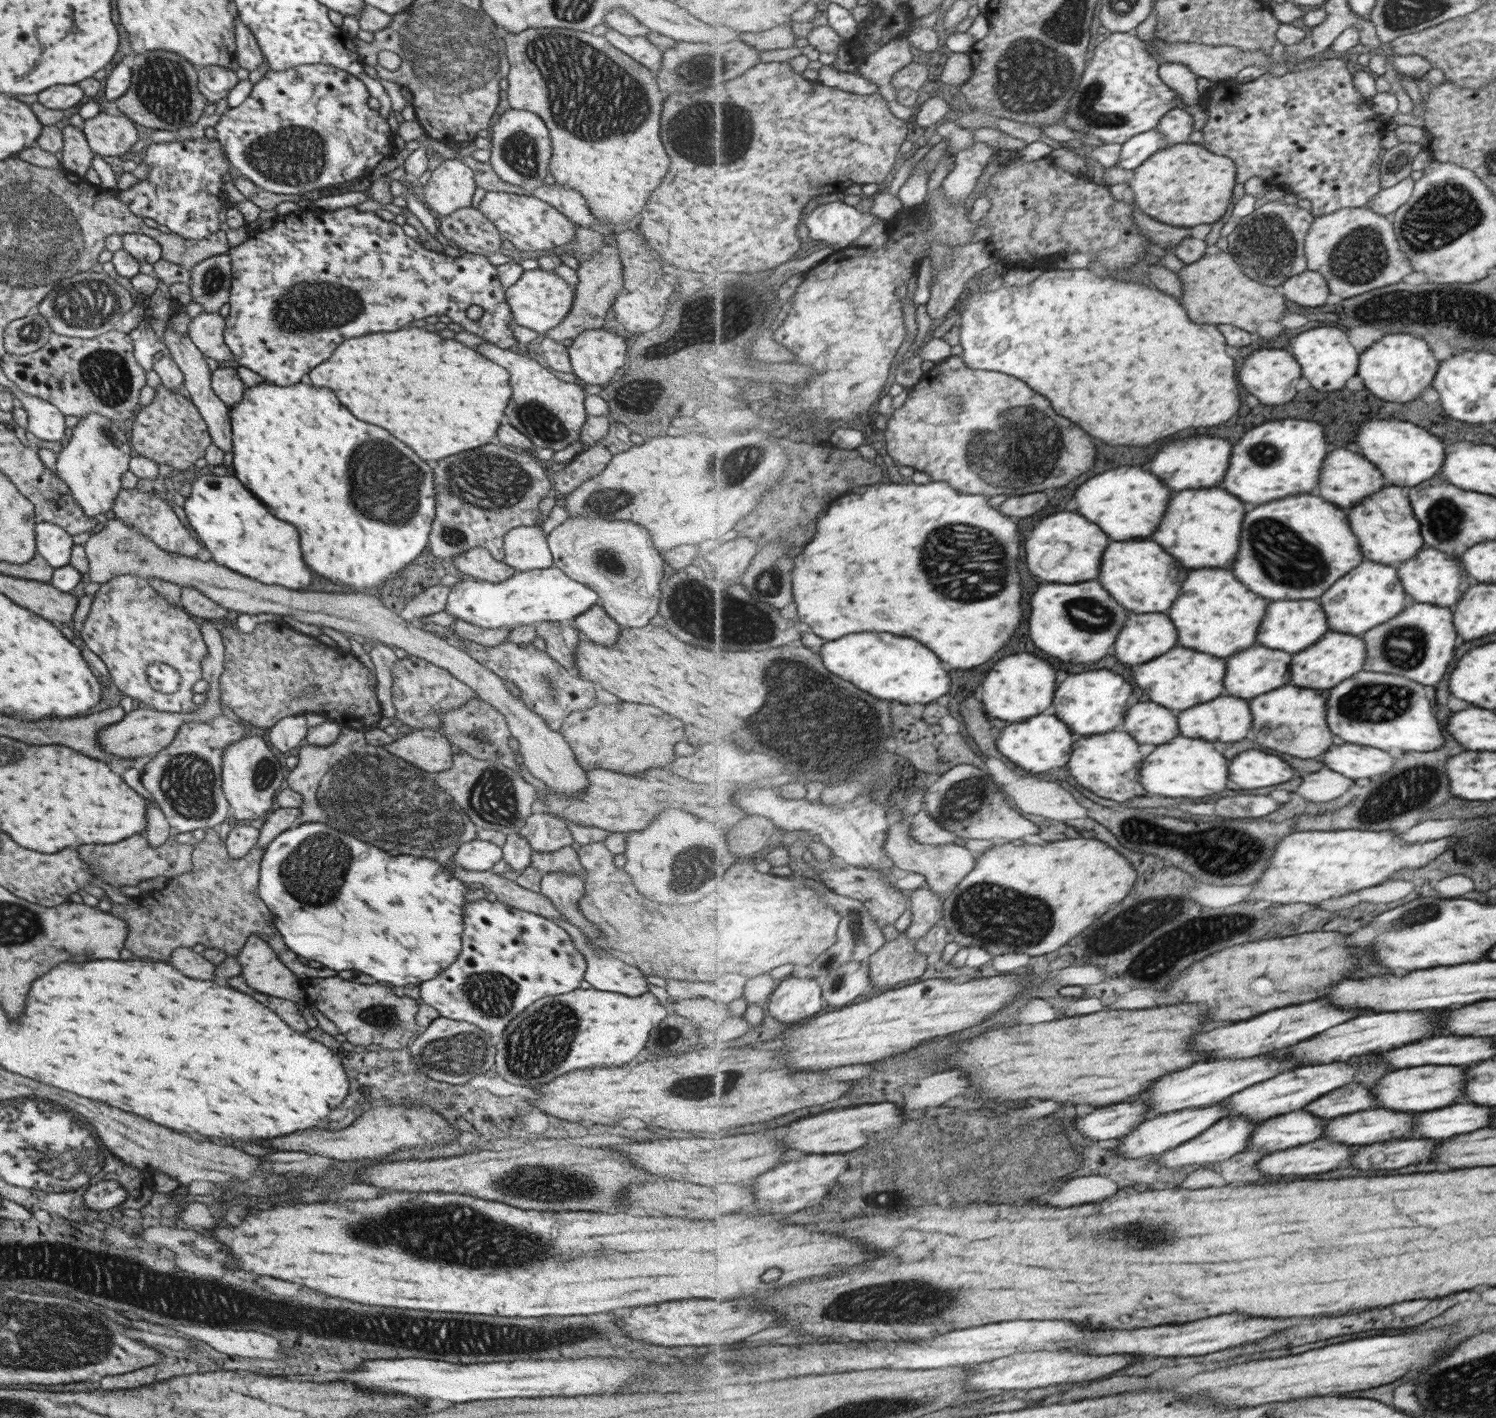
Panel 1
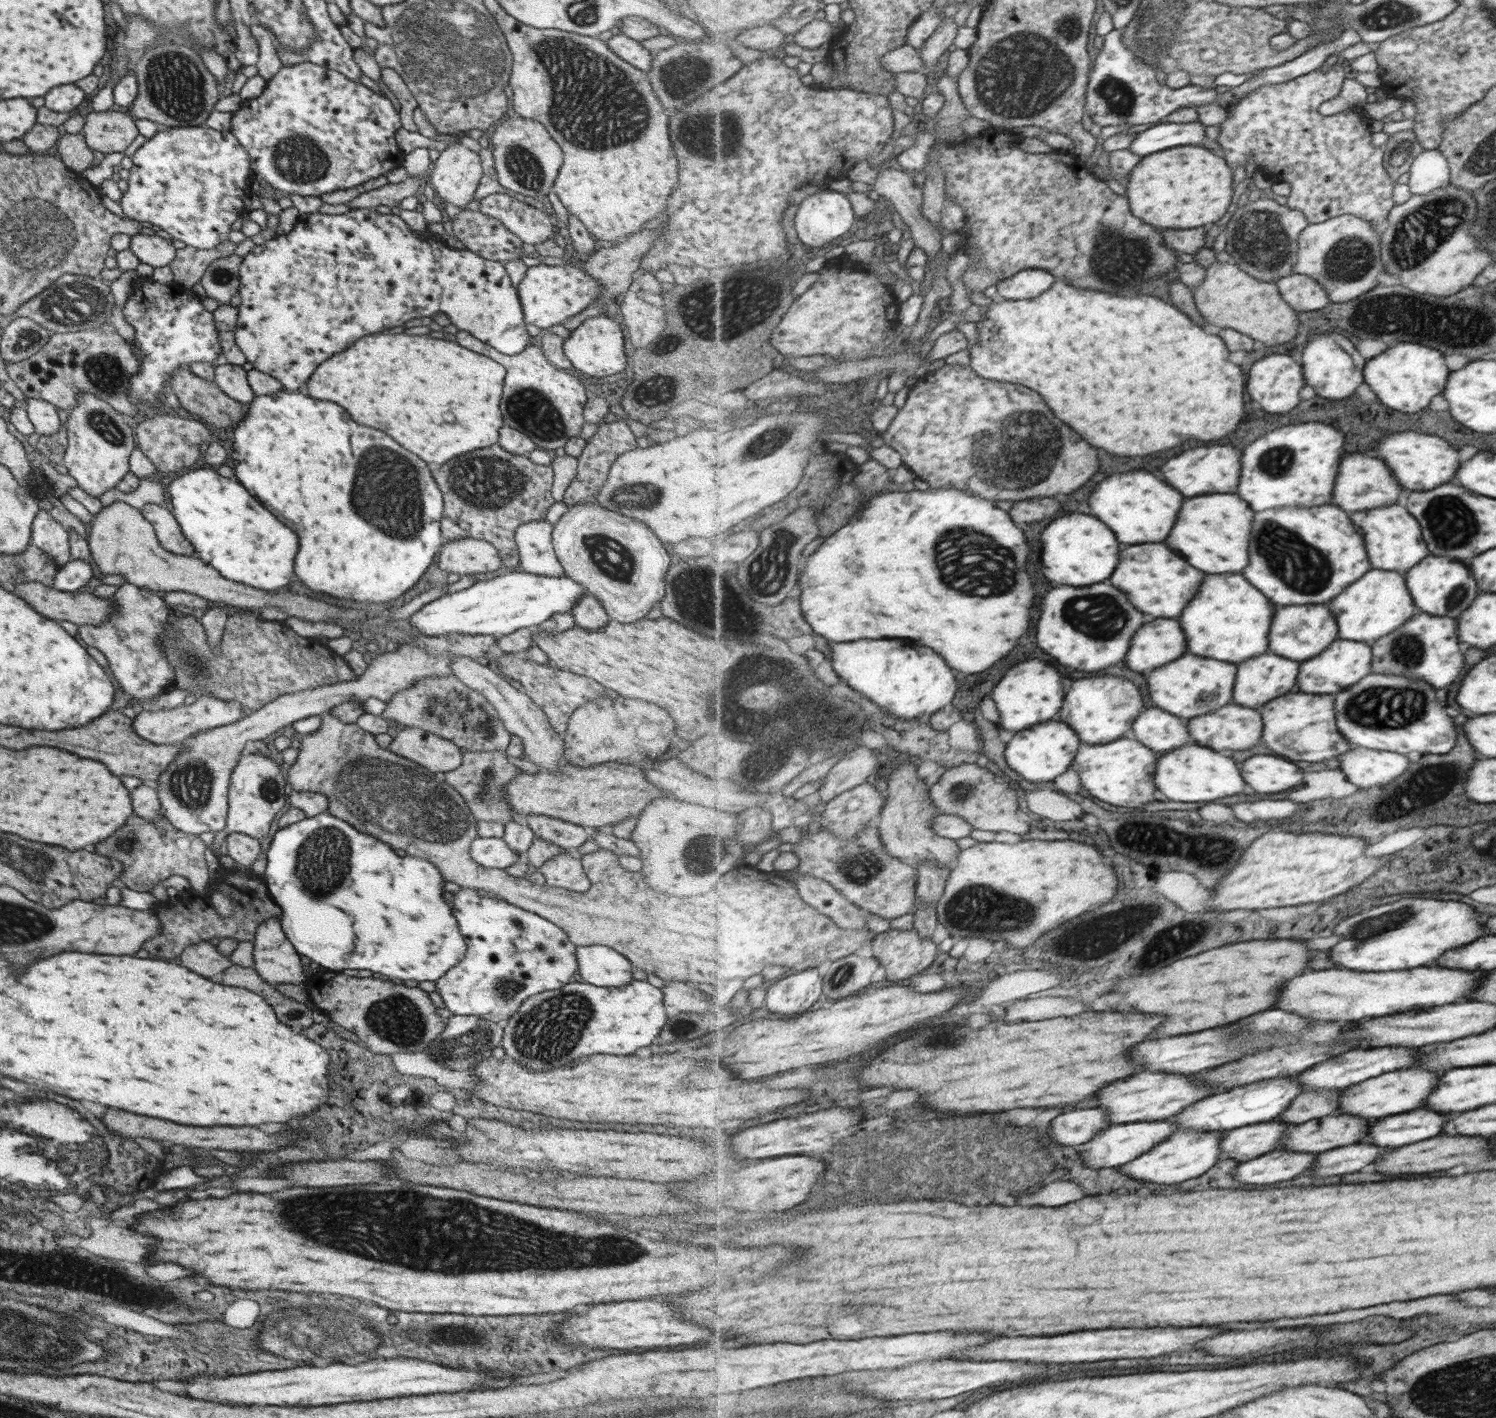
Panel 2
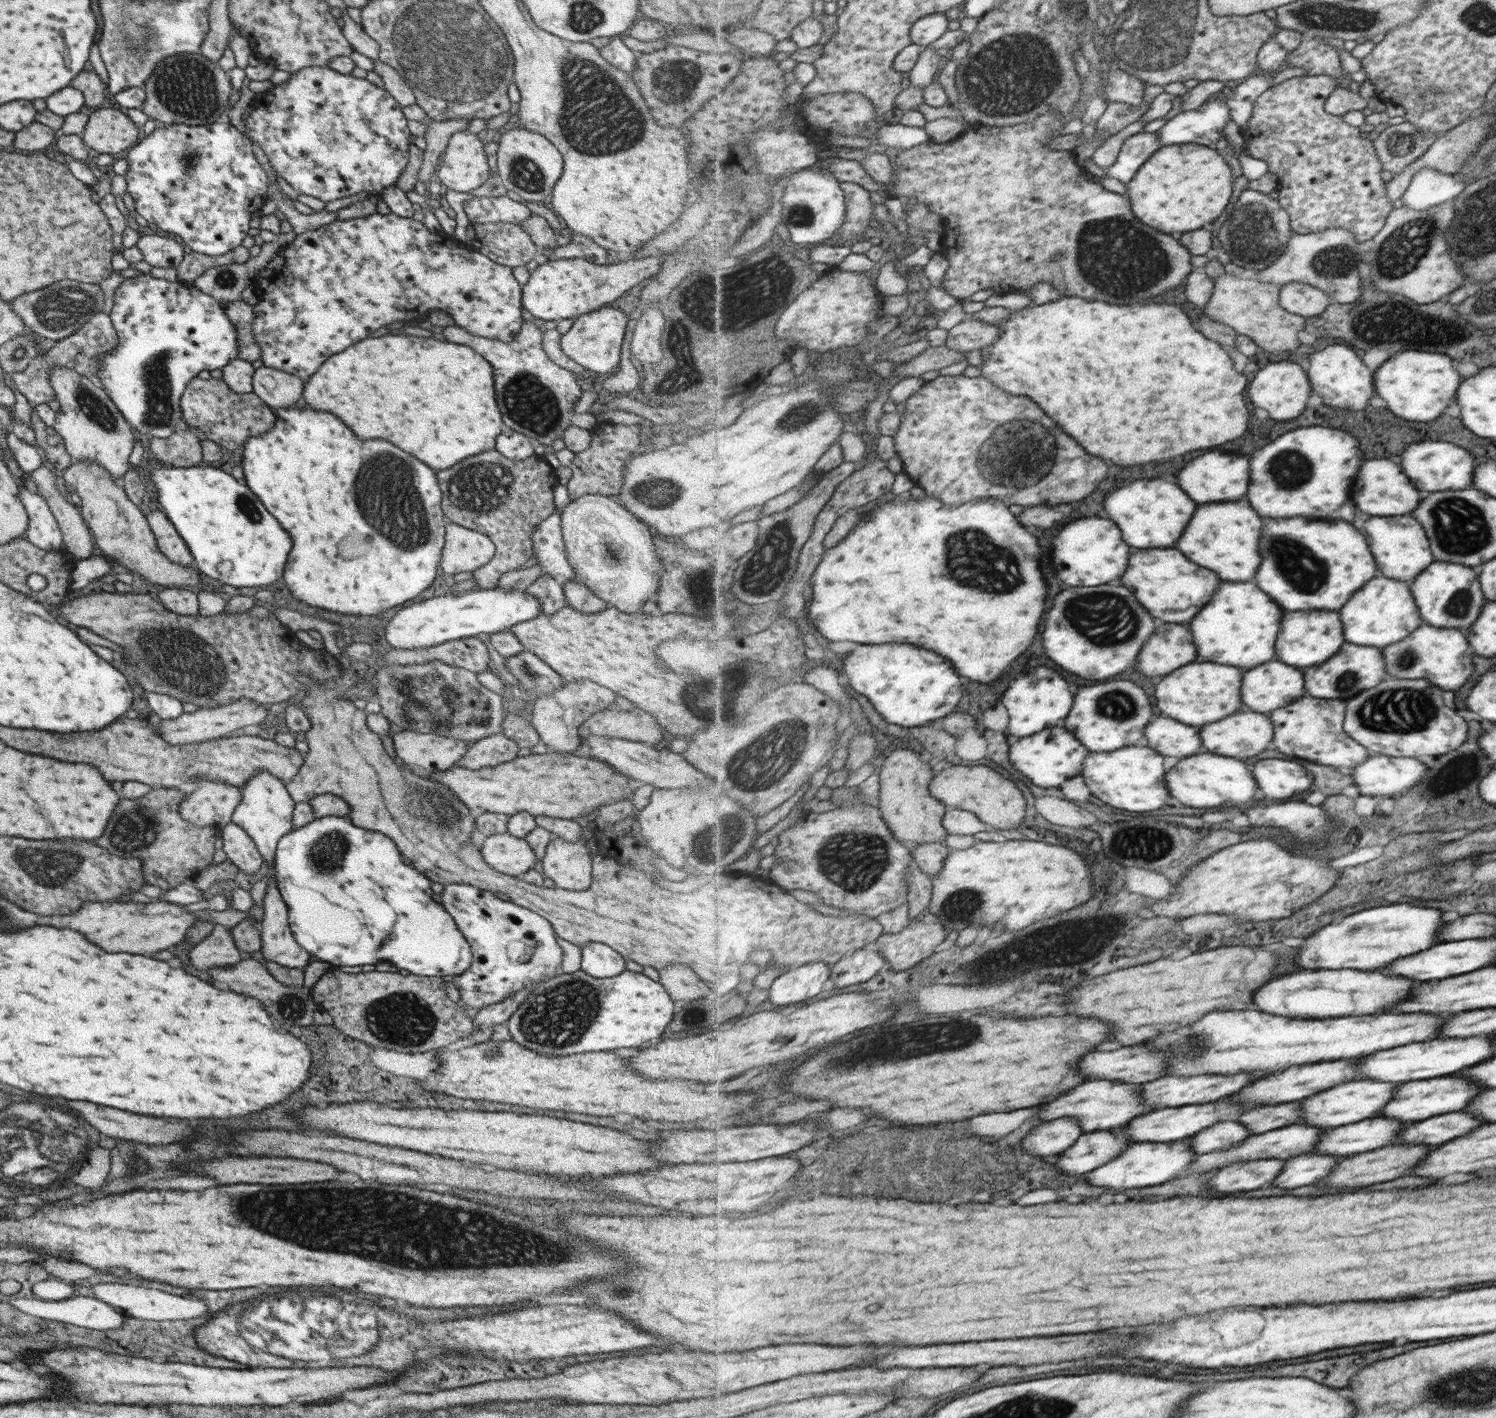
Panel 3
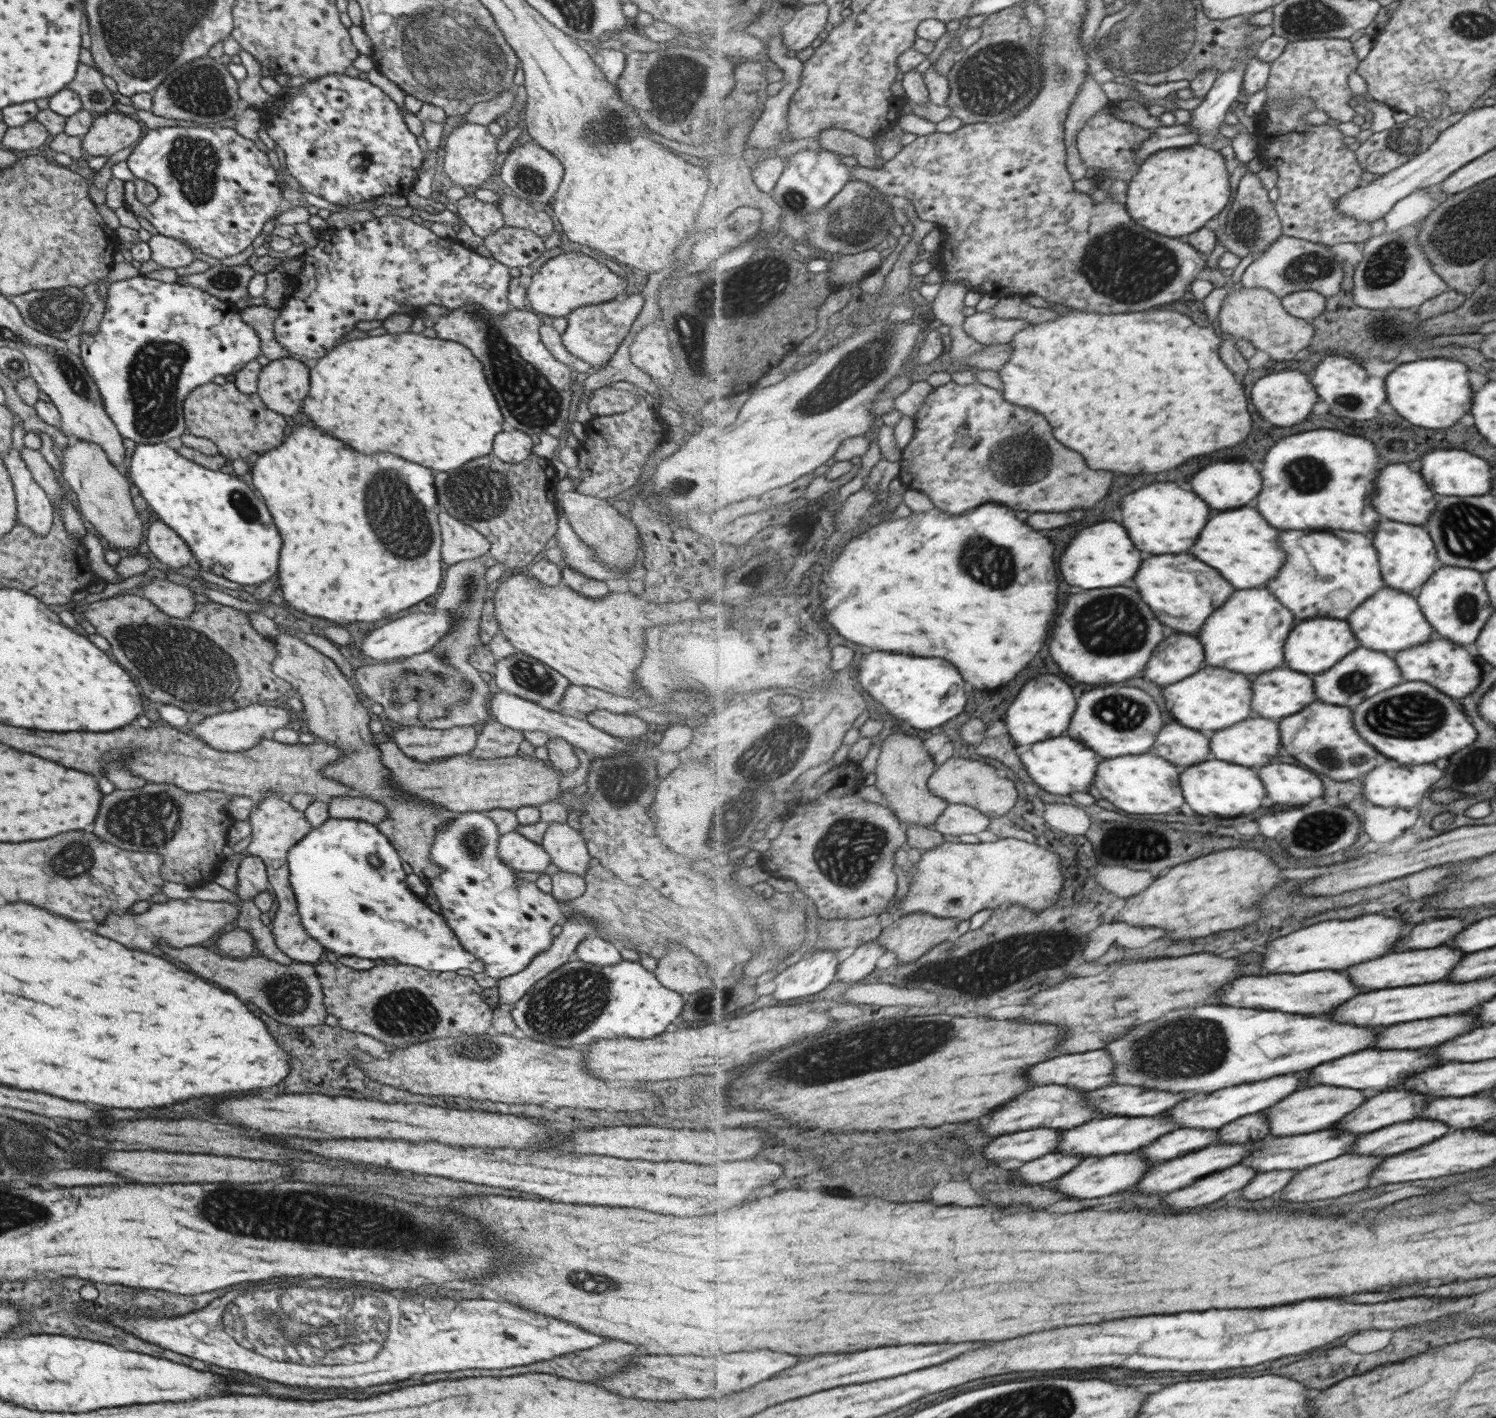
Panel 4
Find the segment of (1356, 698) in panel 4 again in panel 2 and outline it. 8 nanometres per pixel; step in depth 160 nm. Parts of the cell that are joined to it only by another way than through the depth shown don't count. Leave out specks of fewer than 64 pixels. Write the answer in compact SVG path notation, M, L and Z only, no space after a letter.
M1337 640L1325 654L1319 654L1317 658L1311 658L1309 662L1301 664L1301 690L1309 694L1337 694L1343 692L1343 686L1349 688L1357 682L1361 682L1365 676L1373 670L1373 648L1365 642L1349 642L1349 640Z

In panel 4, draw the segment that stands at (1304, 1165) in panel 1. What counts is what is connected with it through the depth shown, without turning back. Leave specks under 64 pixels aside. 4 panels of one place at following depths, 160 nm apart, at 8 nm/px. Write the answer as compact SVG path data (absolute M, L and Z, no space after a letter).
M1233 1166L1223 1172L1217 1171L1188 1187L1168 1193L1164 1196L1163 1204L1171 1212L1187 1212L1191 1208L1203 1208L1229 1196L1231 1192L1242 1191L1253 1176L1257 1176L1257 1170L1245 1166Z

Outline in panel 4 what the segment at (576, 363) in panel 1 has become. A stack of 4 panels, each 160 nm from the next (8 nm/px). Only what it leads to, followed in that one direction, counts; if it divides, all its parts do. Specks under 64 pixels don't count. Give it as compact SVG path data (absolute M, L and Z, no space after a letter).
M640 293L623 296L596 305L580 306L566 314L566 327L560 334L561 342L567 352L587 362L592 371L597 370L600 365L607 363L609 357L615 352L623 337L629 332L631 323L641 310L643 298Z

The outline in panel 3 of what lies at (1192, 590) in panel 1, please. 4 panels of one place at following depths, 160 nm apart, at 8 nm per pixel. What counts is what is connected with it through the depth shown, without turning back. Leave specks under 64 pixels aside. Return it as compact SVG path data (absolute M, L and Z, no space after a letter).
M1223 582L1221 594L1193 620L1193 636L1201 650L1199 662L1217 662L1239 668L1255 668L1271 662L1277 652L1283 610L1255 582Z

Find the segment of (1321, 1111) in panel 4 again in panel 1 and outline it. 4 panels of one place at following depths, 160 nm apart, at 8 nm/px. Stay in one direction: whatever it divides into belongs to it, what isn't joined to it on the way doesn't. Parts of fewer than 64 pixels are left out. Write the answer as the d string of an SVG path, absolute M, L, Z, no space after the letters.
M1415 1066L1385 1074L1371 1088L1377 1098L1377 1106L1381 1104L1381 1108L1395 1112L1425 1112L1455 1104L1461 1098L1459 1090L1463 1088L1463 1078L1455 1066Z

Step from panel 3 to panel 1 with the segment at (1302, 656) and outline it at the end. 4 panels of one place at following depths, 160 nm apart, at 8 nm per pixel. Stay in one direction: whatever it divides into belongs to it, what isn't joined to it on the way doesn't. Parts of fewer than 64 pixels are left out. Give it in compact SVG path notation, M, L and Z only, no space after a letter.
M1281 600L1269 604L1269 618L1265 618L1265 630L1261 630L1261 644L1273 650L1287 650L1297 654L1319 642L1329 632L1327 614L1315 600Z

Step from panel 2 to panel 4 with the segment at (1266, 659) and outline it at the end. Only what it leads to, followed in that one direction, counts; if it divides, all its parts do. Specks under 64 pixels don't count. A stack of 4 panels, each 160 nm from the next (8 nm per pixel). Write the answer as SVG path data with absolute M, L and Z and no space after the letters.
M1281 668L1281 670L1273 670L1273 674L1263 674L1261 678L1255 680L1254 690L1255 696L1253 697L1252 706L1257 706L1257 712L1263 718L1287 718L1291 714L1301 712L1303 708L1307 708L1309 704L1313 704L1317 700L1315 696L1315 686L1313 686L1313 678L1289 668Z

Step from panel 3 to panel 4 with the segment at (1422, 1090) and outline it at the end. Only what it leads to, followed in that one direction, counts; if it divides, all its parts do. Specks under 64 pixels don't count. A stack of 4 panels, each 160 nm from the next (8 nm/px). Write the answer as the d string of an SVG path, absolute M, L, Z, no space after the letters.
M1381 1092L1379 1096L1367 1100L1359 1110L1347 1114L1343 1122L1336 1122L1333 1130L1351 1134L1375 1132L1377 1128L1415 1118L1415 1114L1427 1100L1427 1096L1421 1096L1417 1092Z

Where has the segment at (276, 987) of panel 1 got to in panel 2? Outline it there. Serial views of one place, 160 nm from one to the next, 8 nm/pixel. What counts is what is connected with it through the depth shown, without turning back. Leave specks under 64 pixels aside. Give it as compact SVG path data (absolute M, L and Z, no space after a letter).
M280 919L262 920L254 931L253 964L257 976L269 986L295 984L303 987L305 978L298 952L281 930Z

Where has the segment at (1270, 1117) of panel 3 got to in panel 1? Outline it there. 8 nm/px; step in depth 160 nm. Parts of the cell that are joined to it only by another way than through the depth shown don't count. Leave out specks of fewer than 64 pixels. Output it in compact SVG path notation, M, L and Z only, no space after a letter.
M1353 1082L1353 1084L1347 1084L1347 1088L1345 1086L1337 1088L1311 1101L1304 1110L1321 1118L1337 1118L1343 1114L1369 1110L1375 1106L1377 1102L1371 1096L1369 1088Z

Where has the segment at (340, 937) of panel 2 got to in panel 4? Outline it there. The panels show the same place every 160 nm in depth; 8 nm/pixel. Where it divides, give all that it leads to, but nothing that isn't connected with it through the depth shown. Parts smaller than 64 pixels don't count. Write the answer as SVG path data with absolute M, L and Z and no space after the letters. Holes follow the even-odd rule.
M329 818L289 848L286 857L289 886L296 900L301 926L323 950L331 951L335 956L371 960L394 958L401 964L439 973L453 972L459 968L468 968L473 973L484 972L482 960L459 944L443 917L431 911L407 888L404 881L407 874L401 869L396 850L375 825L357 819ZM369 854L376 854L382 860L379 868L367 864Z

